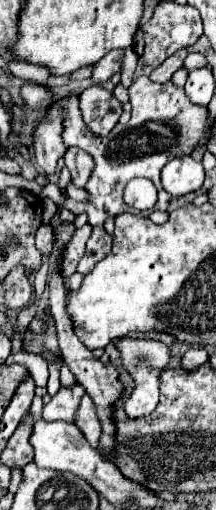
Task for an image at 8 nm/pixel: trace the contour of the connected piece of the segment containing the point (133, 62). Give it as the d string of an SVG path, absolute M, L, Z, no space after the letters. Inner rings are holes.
M127 48L127 50L125 50L123 70L121 70L121 84L123 84L125 88L129 88L129 86L131 86L131 82L133 82L135 66L137 66L137 54L135 54L131 48Z

